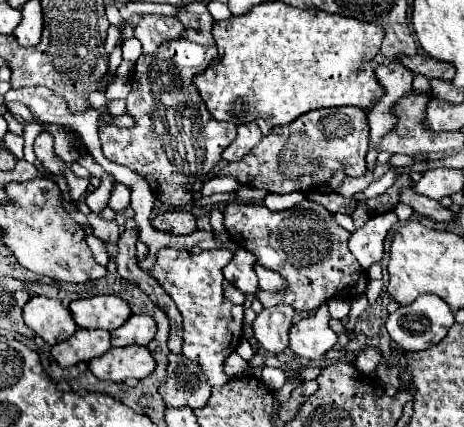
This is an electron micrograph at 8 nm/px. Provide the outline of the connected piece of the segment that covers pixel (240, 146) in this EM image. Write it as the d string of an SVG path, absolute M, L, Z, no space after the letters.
M252 121L252 123L238 125L238 135L236 135L236 139L224 149L222 159L226 159L226 161L238 161L238 159L242 159L244 155L248 155L248 153L258 145L260 139L262 139L260 127L258 127L254 121Z

